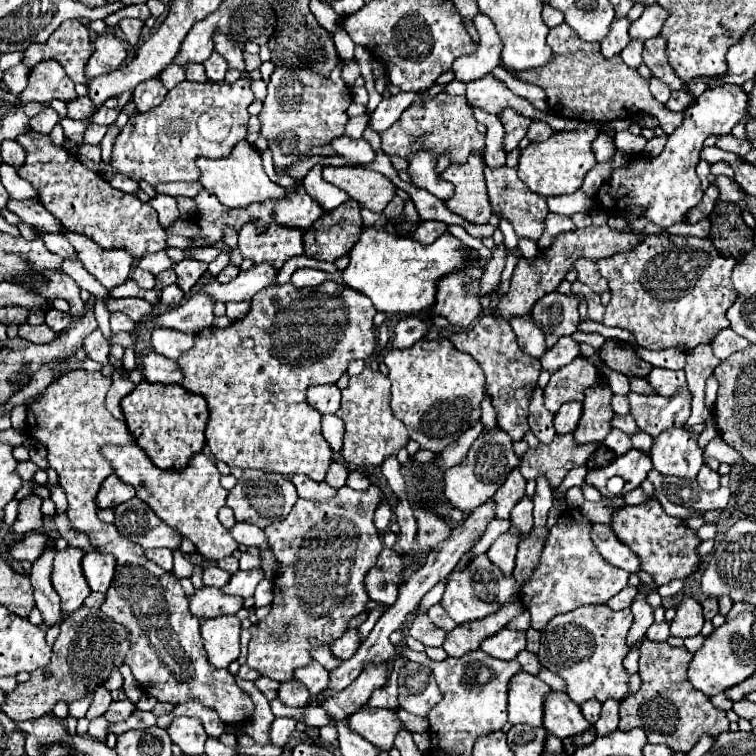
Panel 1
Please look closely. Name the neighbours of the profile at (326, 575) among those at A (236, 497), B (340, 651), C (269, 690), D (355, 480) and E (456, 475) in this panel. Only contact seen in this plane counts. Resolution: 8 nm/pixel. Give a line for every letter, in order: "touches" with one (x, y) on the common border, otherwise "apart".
A: touches (282, 518)
B: touches (339, 637)
C: touches (272, 678)
D: touches (357, 489)
E: apart

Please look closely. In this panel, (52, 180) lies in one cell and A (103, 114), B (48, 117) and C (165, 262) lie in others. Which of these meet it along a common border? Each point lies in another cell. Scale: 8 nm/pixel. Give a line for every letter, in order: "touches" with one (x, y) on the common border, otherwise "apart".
A: apart
B: touches (39, 131)
C: touches (150, 253)

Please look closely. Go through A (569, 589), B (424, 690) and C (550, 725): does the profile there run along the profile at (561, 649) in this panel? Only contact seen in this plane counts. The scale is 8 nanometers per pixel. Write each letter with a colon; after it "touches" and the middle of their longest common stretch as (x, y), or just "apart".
A: touches (571, 611)
B: apart
C: touches (572, 700)

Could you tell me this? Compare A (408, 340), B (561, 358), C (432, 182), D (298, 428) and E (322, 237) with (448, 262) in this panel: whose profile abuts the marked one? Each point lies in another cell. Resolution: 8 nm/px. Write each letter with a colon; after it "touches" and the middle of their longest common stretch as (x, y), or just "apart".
A: touches (410, 314)
B: apart
C: apart
D: touches (361, 294)
E: touches (357, 241)

